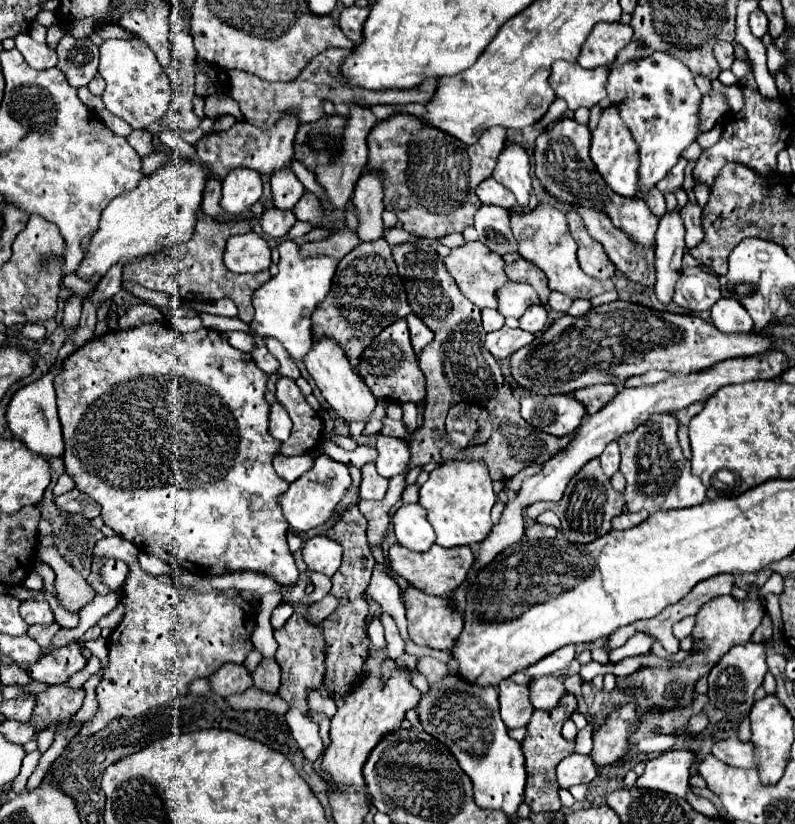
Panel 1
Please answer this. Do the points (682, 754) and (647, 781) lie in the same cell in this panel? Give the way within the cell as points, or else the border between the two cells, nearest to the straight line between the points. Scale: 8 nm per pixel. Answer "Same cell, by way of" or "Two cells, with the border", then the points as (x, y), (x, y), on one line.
Same cell, by way of (669, 767)

